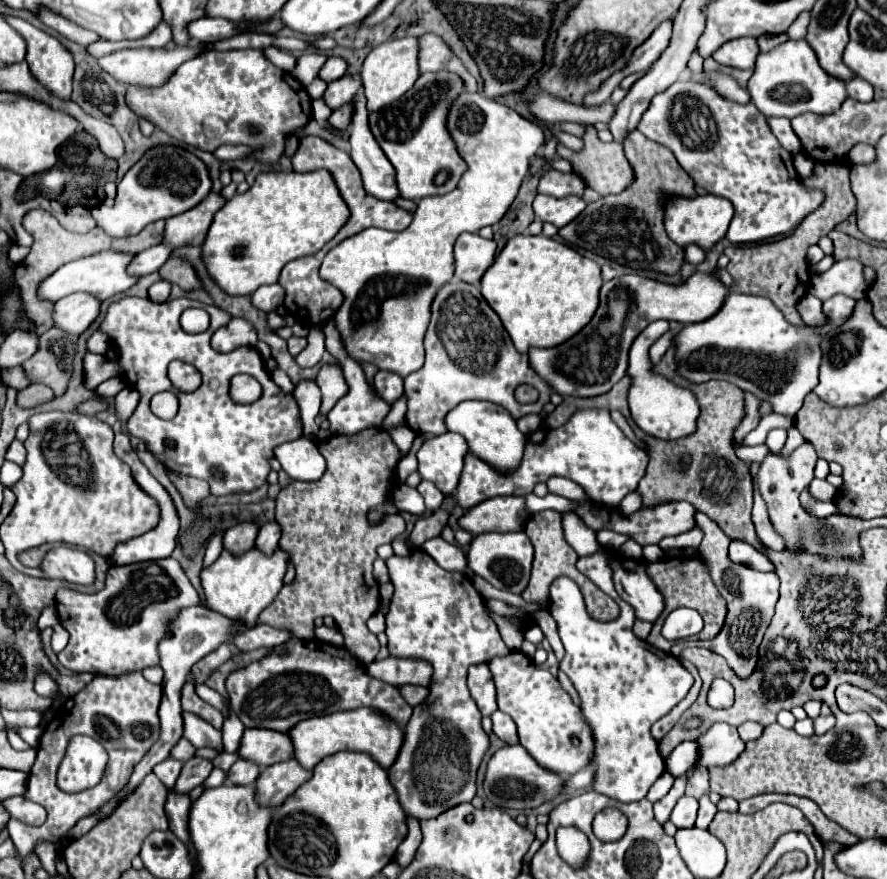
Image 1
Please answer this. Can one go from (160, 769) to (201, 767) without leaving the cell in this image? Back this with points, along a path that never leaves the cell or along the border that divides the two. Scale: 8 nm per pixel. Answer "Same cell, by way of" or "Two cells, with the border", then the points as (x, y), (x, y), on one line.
Two cells, with the border (172, 791), (172, 789), (175, 787), (177, 778), (180, 776), (183, 763)

